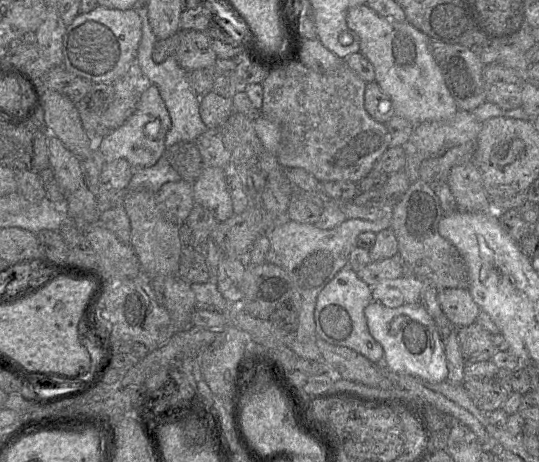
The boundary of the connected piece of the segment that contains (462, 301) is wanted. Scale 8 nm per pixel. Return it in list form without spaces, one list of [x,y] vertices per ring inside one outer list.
[[[467,288],[438,291],[438,303],[448,320],[456,328],[475,323],[481,311]]]

